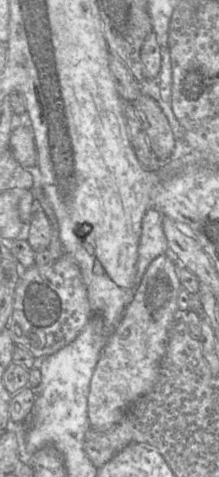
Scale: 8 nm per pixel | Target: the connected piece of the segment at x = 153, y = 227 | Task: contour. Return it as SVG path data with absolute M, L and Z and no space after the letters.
M150 207L143 216L138 246L136 288L149 264L159 255L169 251L167 238L163 231L163 217L153 207Z

